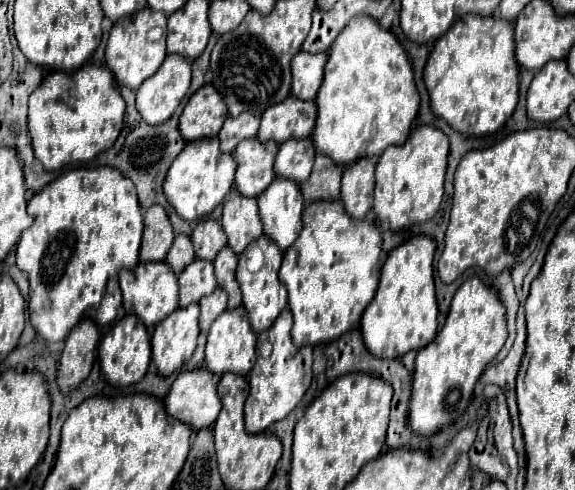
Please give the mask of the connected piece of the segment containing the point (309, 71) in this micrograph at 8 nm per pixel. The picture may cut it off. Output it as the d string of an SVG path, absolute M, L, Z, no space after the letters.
M299 51L291 61L291 69L293 69L291 95L301 99L315 99L323 81L323 69L327 59L329 59L327 53Z

